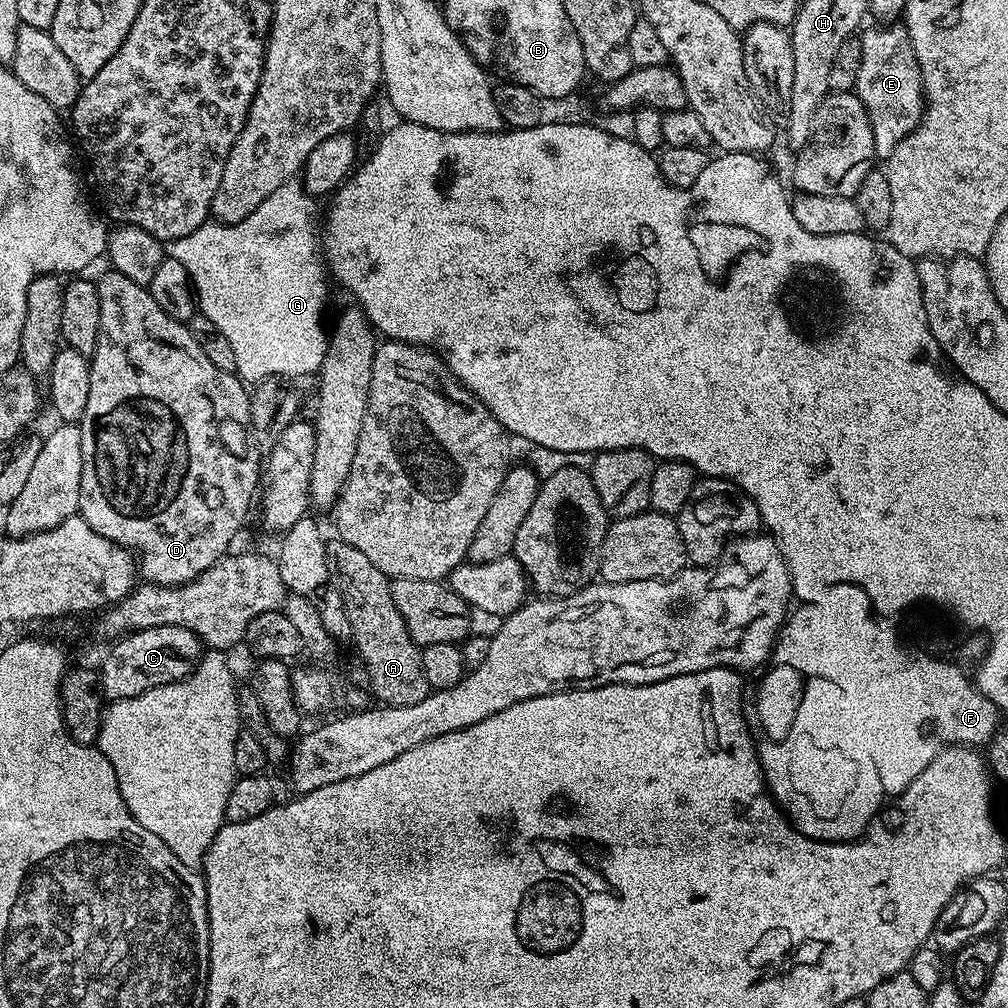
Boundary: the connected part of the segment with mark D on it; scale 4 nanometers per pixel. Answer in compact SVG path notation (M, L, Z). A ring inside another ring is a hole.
M108 270L104 277L96 280L96 289L102 318L98 326L98 346L90 358L90 395L86 402L86 414L78 422L82 434L82 486L78 515L88 523L90 530L135 553L138 557L138 576L141 581L173 588L198 578L224 559L231 549L228 547L231 546L232 539L239 534L240 527L248 516L252 495L255 492L257 495L258 485L262 480L262 453L256 447L256 439L252 433L250 392L239 376L226 370L218 370L218 366L214 366L214 362L210 362L210 358L202 354L202 346L194 342L194 334L187 323L175 320L166 310L162 310L162 306L154 302L145 285L130 282L126 274Z

